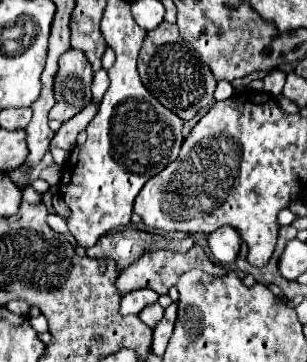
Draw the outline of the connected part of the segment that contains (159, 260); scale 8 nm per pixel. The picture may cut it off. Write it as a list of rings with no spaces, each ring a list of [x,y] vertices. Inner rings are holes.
[[[195,244],[195,246],[193,246],[189,252],[185,252],[185,254],[171,252],[171,250],[157,250],[157,252],[143,254],[143,256],[139,258],[139,262],[133,262],[133,266],[125,268],[125,270],[119,274],[115,286],[117,286],[117,290],[119,290],[121,294],[127,294],[127,292],[139,290],[139,288],[151,288],[151,290],[155,290],[157,294],[167,294],[169,288],[177,284],[177,280],[181,278],[181,274],[187,272],[187,270],[193,270],[193,268],[199,268],[199,270],[211,274],[211,276],[223,276],[223,274],[227,272],[225,266],[221,266],[219,262],[213,262],[213,258],[205,252],[203,246]]]

